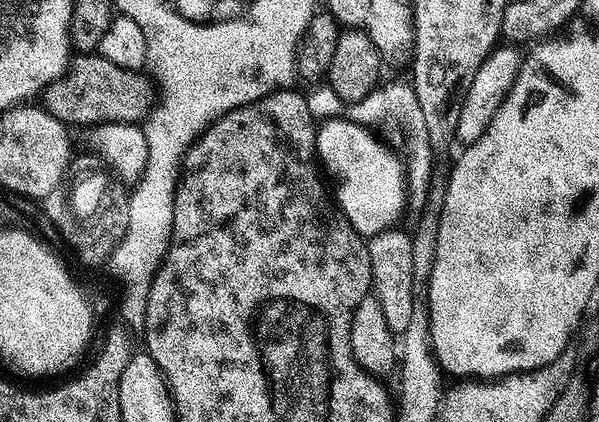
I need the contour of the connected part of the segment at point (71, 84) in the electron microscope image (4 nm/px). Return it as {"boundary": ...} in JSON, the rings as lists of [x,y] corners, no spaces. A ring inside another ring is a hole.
{"boundary":[[[77,54],[70,59],[65,73],[46,86],[43,99],[45,111],[59,118],[66,126],[140,125],[148,117],[149,109],[154,107],[155,90],[148,75],[115,66],[115,62],[100,54]]]}

